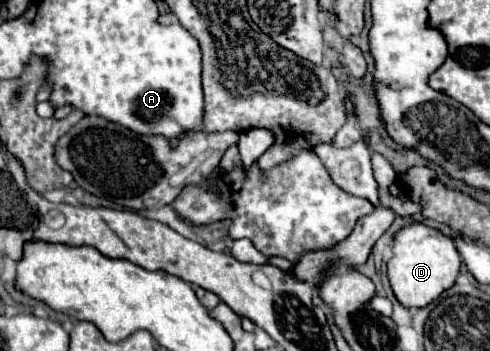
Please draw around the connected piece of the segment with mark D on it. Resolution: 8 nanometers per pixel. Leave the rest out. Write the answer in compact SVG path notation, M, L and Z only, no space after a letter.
M411 221L395 233L391 253L393 255L387 261L389 283L395 297L405 307L427 307L445 289L449 289L459 275L461 259L453 239L421 221Z

